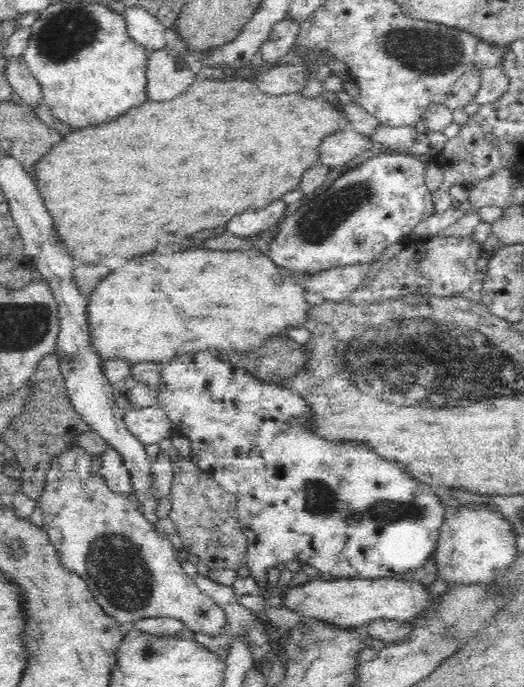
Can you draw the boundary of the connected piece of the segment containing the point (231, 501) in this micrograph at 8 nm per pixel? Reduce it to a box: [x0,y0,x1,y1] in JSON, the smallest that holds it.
[169,458,247,571]

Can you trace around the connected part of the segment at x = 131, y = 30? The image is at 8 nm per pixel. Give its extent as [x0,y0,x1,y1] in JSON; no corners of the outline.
[123,7,167,52]

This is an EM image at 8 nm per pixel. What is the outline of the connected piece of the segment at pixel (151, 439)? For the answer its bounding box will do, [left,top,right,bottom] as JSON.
[124,406,178,446]

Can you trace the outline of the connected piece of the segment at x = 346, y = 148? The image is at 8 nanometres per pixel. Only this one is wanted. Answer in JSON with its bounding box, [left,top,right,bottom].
[320,130,374,166]

